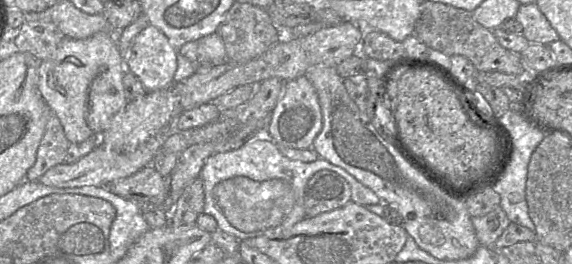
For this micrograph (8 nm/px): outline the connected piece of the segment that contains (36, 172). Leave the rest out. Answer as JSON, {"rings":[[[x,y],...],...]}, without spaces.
{"rings":[[[52,112],[47,120],[44,135],[39,144],[35,163],[26,173],[25,179],[39,179],[52,167],[65,163],[70,142],[65,136],[59,118]]]}

